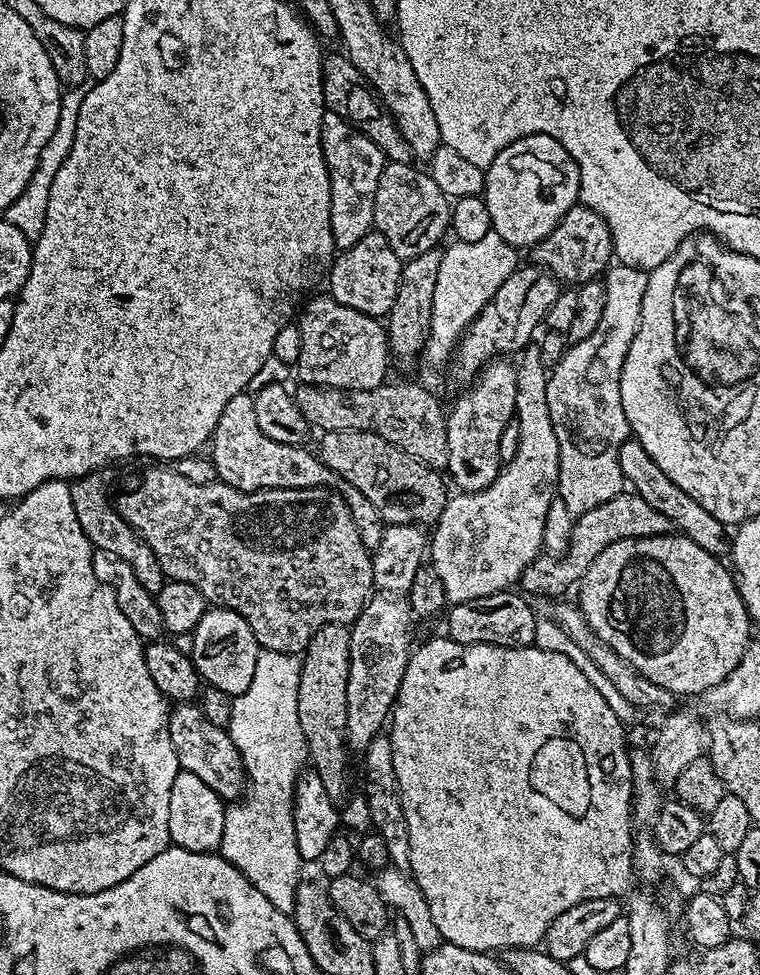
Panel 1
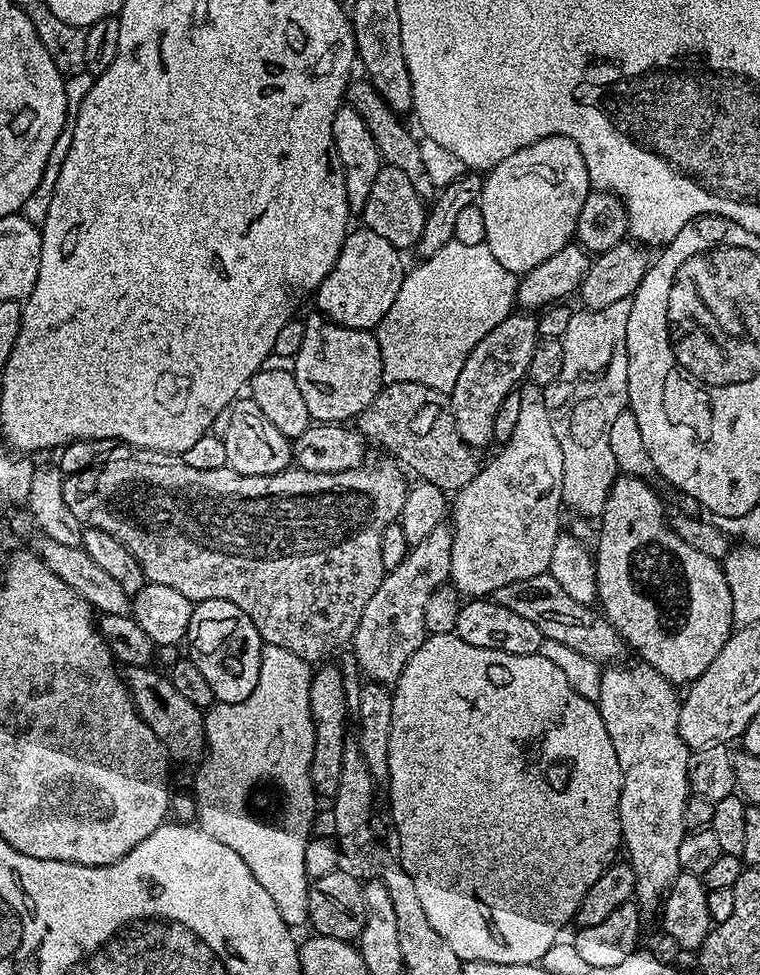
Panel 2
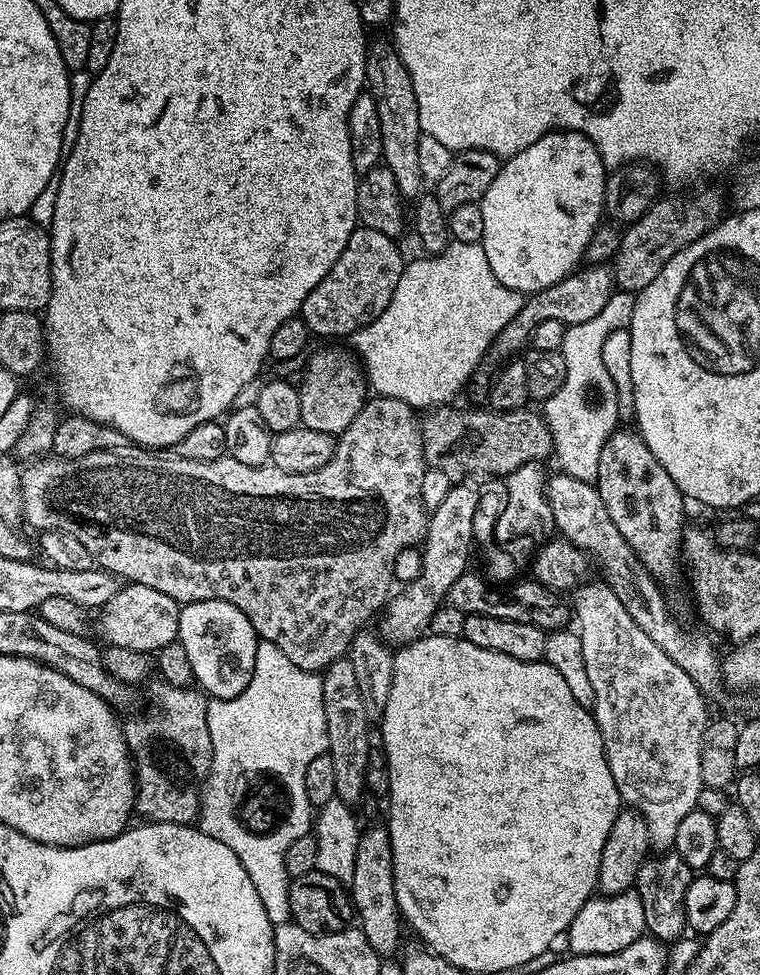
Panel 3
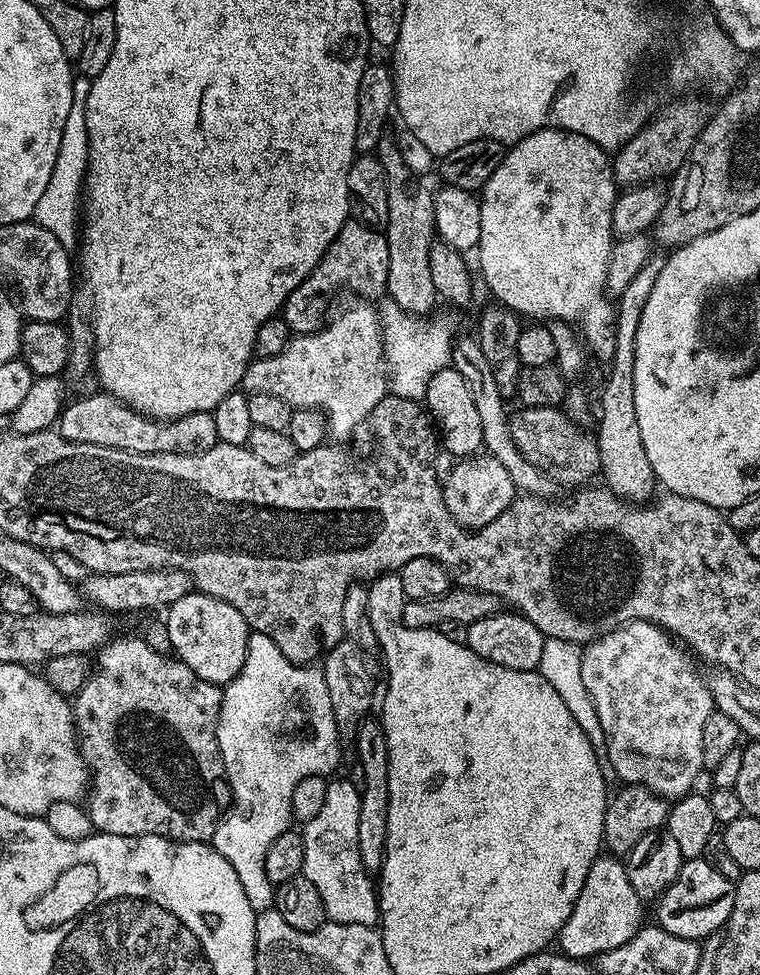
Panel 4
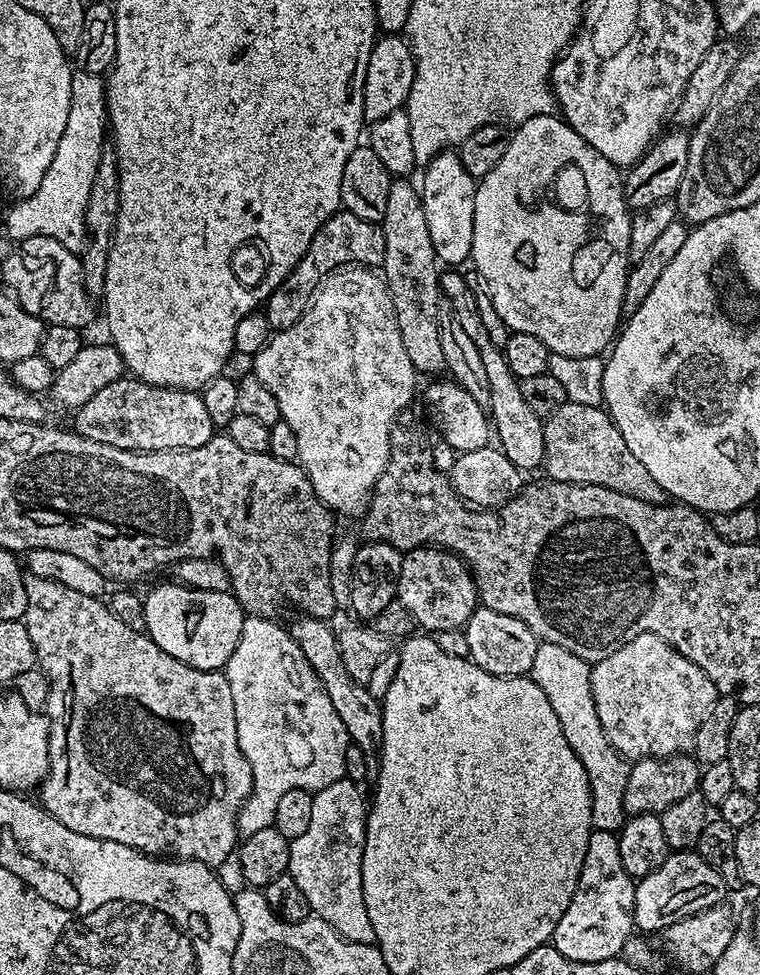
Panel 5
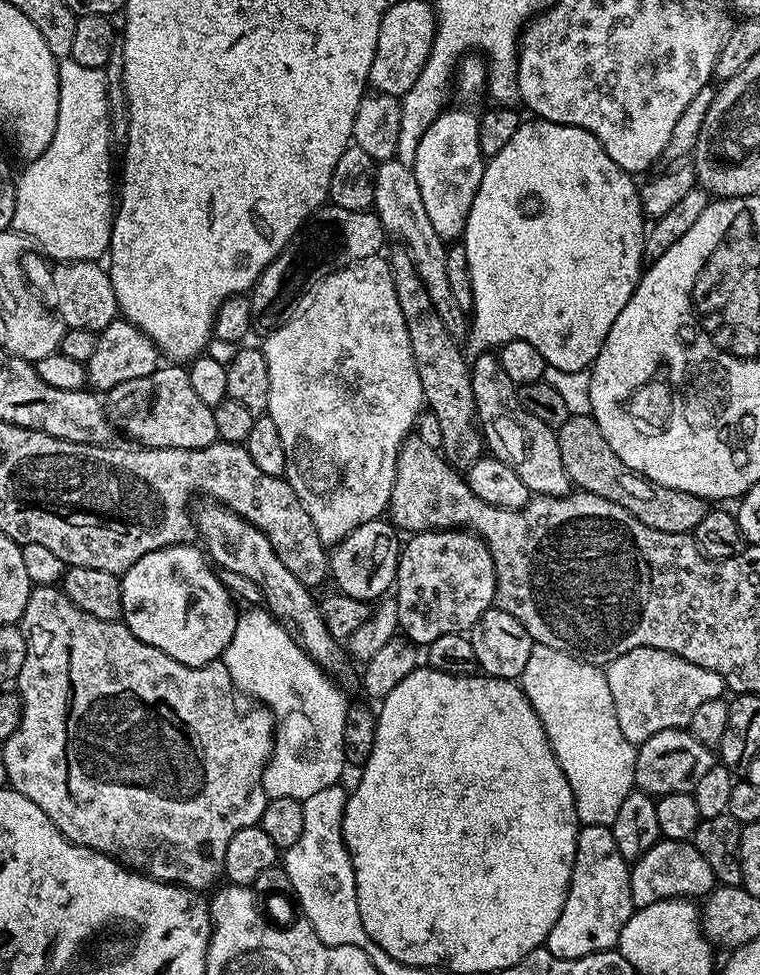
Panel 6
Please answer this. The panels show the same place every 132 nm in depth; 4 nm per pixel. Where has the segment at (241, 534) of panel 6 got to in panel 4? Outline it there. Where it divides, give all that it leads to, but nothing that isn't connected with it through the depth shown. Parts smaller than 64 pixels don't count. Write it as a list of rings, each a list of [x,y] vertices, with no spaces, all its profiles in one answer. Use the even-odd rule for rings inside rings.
[[[376,718],[361,720],[356,728],[354,745],[356,756],[360,759],[360,772],[364,775],[364,784],[360,788],[358,806],[358,854],[362,856],[362,866],[369,874],[379,873],[384,865],[386,854],[386,818],[390,806],[390,754],[386,746],[386,734],[383,723]]]

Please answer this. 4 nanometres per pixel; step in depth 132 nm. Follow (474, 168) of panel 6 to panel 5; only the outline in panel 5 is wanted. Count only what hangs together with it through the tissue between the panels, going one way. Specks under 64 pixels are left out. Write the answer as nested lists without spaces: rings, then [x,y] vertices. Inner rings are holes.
[[[456,150],[439,152],[434,159],[423,169],[424,177],[418,182],[421,206],[425,210],[427,229],[430,230],[430,241],[437,261],[444,266],[460,266],[463,260],[467,261],[472,254],[474,242],[474,198],[478,180],[471,176],[466,166],[460,161],[460,153]]]

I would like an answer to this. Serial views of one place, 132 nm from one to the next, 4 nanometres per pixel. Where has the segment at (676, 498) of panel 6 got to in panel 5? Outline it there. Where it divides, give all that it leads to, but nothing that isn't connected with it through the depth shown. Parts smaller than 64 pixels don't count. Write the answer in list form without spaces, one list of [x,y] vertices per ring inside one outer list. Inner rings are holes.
[[[576,402],[558,406],[554,414],[544,420],[544,463],[547,479],[567,484],[602,486],[618,490],[618,494],[630,494],[647,504],[665,503],[666,494],[654,477],[634,458],[626,446],[618,426],[601,405],[579,405]]]

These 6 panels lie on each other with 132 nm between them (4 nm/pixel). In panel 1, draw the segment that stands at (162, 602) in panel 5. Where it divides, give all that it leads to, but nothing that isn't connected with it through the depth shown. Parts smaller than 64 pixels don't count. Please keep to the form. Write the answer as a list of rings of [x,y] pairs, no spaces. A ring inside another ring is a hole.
[[[212,606],[202,614],[201,620],[191,633],[191,658],[201,681],[234,698],[241,696],[246,686],[250,686],[250,678],[254,678],[254,666],[258,662],[258,654],[262,651],[246,618],[229,608]]]

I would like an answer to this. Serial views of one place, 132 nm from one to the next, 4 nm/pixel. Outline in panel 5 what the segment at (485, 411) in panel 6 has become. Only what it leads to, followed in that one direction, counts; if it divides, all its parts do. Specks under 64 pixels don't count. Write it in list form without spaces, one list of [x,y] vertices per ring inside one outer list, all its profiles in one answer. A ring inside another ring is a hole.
[[[444,270],[439,273],[440,295],[450,307],[450,314],[462,326],[462,331],[478,346],[478,354],[482,358],[482,367],[486,370],[486,386],[490,386],[490,402],[486,406],[490,413],[491,427],[500,451],[514,462],[521,470],[539,469],[544,463],[544,420],[534,410],[530,410],[526,398],[522,398],[520,382],[510,370],[504,357],[501,345],[490,342],[490,334],[486,334],[486,326],[482,326],[482,317],[478,314],[478,305],[474,302],[474,291],[467,285],[463,275],[456,270]]]

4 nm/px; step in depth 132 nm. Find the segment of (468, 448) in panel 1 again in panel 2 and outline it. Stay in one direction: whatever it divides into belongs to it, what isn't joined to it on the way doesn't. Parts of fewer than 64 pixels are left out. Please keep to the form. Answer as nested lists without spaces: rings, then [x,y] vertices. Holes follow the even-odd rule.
[[[513,311],[474,346],[459,371],[458,380],[450,393],[452,413],[458,434],[462,434],[473,450],[481,450],[493,443],[494,417],[498,414],[498,406],[502,406],[506,394],[517,391],[518,385],[527,377],[530,354],[534,354],[538,339],[536,321],[537,317],[527,311]]]

